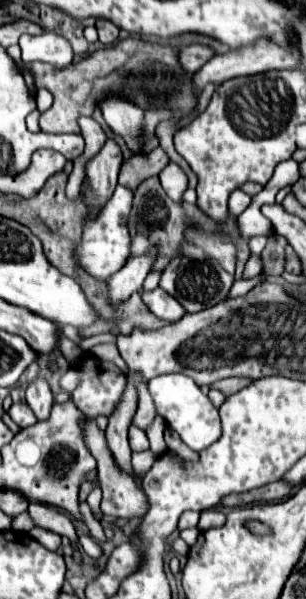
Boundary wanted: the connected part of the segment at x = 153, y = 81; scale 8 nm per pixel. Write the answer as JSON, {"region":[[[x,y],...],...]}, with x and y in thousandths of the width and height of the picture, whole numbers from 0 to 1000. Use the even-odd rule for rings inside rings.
{"region":[[[408,63],[389,67],[363,80],[310,83],[304,90],[265,97],[252,107],[225,107],[219,114],[180,114],[167,107],[141,104],[101,104],[82,107],[82,114],[101,120],[114,147],[154,147],[180,170],[173,177],[134,190],[134,217],[141,220],[252,220],[252,197],[258,194],[297,194],[310,177],[350,160],[382,157],[395,164],[415,164],[441,170],[454,180],[552,180],[559,197],[533,200],[507,214],[507,227],[520,230],[520,244],[546,254],[546,260],[592,277],[592,284],[618,294],[618,314],[644,311],[644,290],[618,280],[618,274],[578,257],[565,244],[565,224],[592,200],[637,184],[644,160],[631,150],[631,127],[611,124],[578,97],[578,83],[559,77],[493,73],[461,63]]]}

